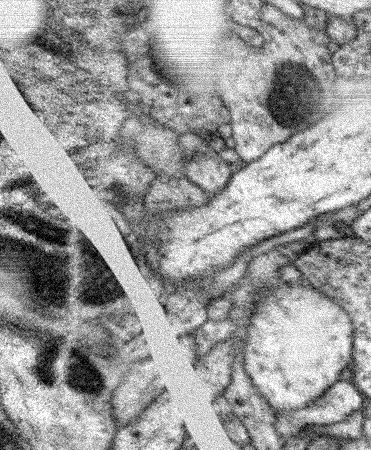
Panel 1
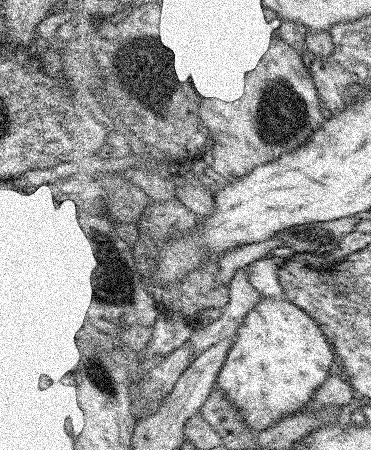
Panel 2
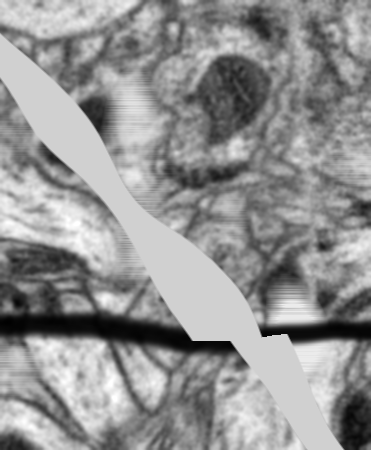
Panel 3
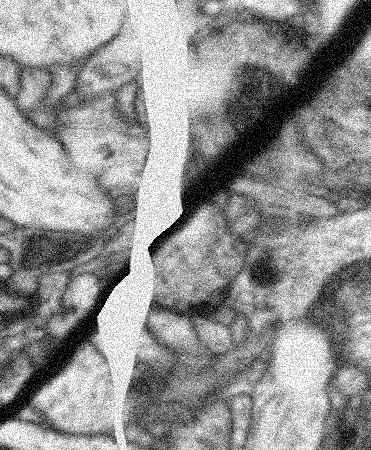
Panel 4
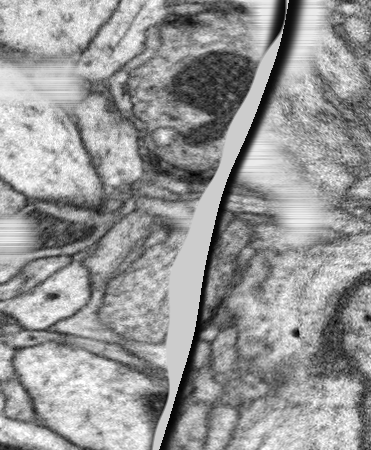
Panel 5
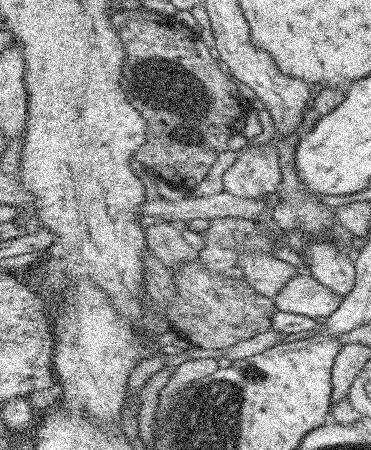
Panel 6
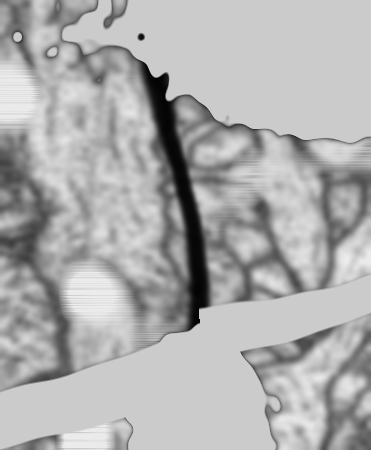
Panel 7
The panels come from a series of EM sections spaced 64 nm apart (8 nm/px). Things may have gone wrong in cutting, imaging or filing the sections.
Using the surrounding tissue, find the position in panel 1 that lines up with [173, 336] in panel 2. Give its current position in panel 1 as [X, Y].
[187, 321]

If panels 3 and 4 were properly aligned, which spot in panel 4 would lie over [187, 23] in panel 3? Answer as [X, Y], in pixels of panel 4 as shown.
[204, 34]

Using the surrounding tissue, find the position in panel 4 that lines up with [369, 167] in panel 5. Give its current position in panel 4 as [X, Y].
[346, 154]

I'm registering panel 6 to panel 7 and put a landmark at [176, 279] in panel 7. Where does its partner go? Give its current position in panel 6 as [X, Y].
[162, 325]

